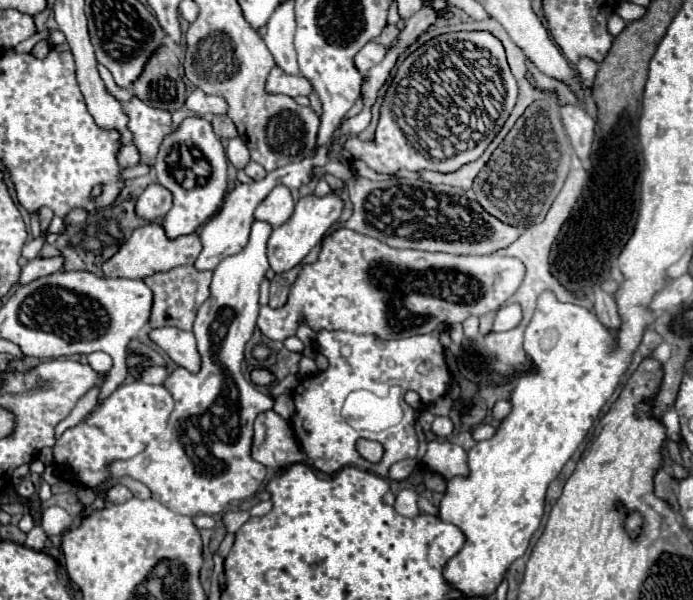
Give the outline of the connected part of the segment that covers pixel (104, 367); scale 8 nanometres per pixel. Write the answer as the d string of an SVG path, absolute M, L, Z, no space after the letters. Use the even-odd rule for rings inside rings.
M93 352L93 354L87 356L87 360L89 360L89 366L91 366L95 372L103 374L103 376L105 376L105 372L111 370L111 364L113 364L113 362L111 362L111 356L105 354L105 352Z

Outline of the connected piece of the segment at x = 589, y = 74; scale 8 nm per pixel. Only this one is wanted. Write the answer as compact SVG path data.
M581 58L579 64L577 64L577 70L579 70L583 82L591 84L593 78L595 78L595 74L597 74L597 62L591 62L589 58Z

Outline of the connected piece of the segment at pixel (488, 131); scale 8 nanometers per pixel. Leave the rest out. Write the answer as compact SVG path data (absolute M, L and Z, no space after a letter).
M487 30L475 32L453 32L441 34L413 54L409 54L393 78L383 106L381 120L375 132L375 142L361 142L359 138L347 140L347 150L353 158L367 162L377 172L395 172L395 170L435 170L435 172L453 172L463 164L477 160L491 140L503 128L507 116L511 114L517 100L517 82L509 70L505 48L501 40Z

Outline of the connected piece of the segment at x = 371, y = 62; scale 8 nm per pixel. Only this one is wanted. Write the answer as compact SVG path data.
M369 42L367 46L363 46L363 50L359 50L359 54L355 56L355 66L361 74L365 74L369 68L373 68L375 64L379 64L387 54L387 48L383 44L377 42Z

